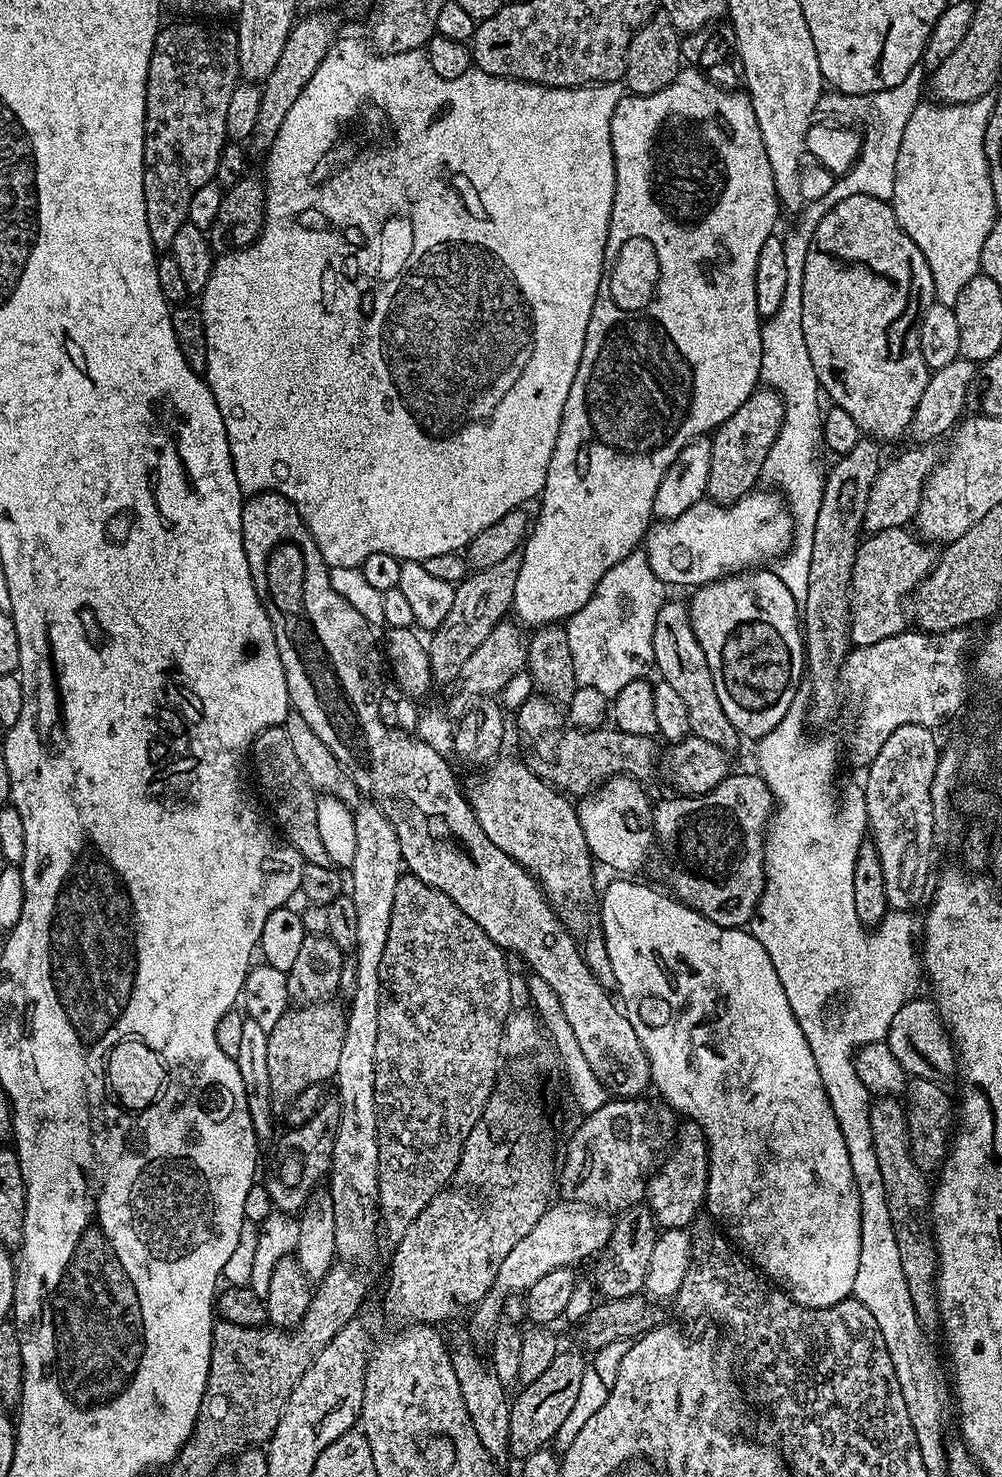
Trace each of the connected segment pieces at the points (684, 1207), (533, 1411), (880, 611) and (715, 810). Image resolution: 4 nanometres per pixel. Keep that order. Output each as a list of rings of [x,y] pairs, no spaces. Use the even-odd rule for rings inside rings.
[[[688,1122],[685,1125],[681,1132],[679,1129],[678,1143],[671,1149],[672,1157],[665,1162],[664,1169],[662,1164],[646,1184],[646,1203],[656,1215],[657,1225],[661,1229],[687,1229],[697,1219],[696,1211],[699,1208],[701,1211],[706,1204],[704,1195],[708,1185],[708,1143],[704,1141],[704,1132],[699,1124]]]
[[[557,1351],[554,1362],[534,1382],[523,1385],[520,1393],[511,1401],[510,1432],[508,1434],[508,1451],[513,1457],[523,1458],[541,1451],[556,1439],[558,1426],[566,1422],[566,1414],[570,1414],[578,1389],[582,1386],[582,1374],[586,1361],[579,1356],[581,1353]]]
[[[907,527],[874,532],[861,539],[852,571],[850,634],[855,647],[874,646],[874,642],[894,638],[899,632],[905,631],[906,605],[917,586],[932,572],[934,552],[932,556],[927,547],[931,548],[915,531]]]
[[[730,774],[720,787],[712,792],[707,792],[701,796],[689,796],[679,794],[672,796],[669,800],[656,800],[652,810],[652,831],[654,833],[655,843],[662,851],[668,855],[668,864],[672,867],[672,889],[671,895],[684,904],[687,908],[692,908],[698,914],[705,916],[710,922],[714,922],[723,928],[744,928],[756,914],[756,907],[760,901],[760,895],[764,893],[764,838],[766,829],[771,821],[774,811],[774,801],[772,791],[766,786],[766,782],[758,774],[752,776],[736,776]]]

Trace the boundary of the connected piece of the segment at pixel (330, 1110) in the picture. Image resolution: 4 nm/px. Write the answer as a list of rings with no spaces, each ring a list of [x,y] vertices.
[[[336,1098],[325,1099],[320,1109],[301,1128],[289,1127],[288,1133],[276,1148],[276,1177],[270,1183],[272,1203],[279,1211],[296,1214],[304,1207],[310,1194],[321,1187],[322,1181],[332,1171],[334,1138],[338,1134],[340,1101]]]

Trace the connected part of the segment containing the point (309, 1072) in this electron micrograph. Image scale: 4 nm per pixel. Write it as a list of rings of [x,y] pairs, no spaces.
[[[332,1000],[318,1004],[289,1007],[282,1018],[268,1032],[267,1069],[270,1070],[270,1090],[275,1103],[287,1105],[315,1084],[331,1081],[338,1070],[342,1055],[342,1042],[346,1034],[348,1017],[345,1009]]]

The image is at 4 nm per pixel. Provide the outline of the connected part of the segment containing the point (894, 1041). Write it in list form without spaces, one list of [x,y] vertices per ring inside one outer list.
[[[920,999],[909,1000],[894,1016],[886,1043],[898,1058],[904,1072],[911,1077],[942,1082],[951,1071],[955,1071],[955,1049],[935,1003],[929,999],[928,1001]]]

